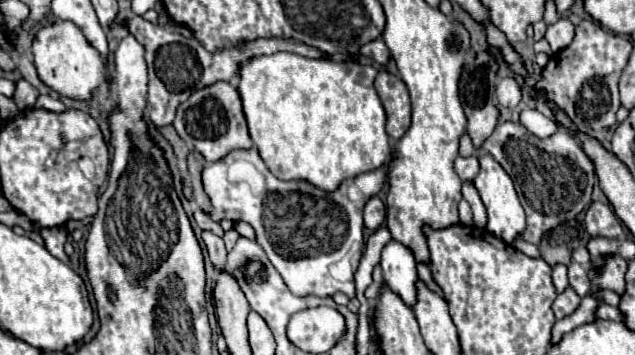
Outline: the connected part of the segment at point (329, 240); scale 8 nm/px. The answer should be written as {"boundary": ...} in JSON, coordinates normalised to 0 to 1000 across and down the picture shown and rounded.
{"boundary":[[[402,414],[364,425],[357,442],[323,465],[320,527],[335,572],[335,623],[386,623],[402,645],[402,679],[414,696],[430,752],[468,837],[524,837],[531,820],[559,842],[559,763],[572,718],[572,577],[597,544],[606,476],[543,504],[528,538],[506,538],[483,510],[436,504]]]}

